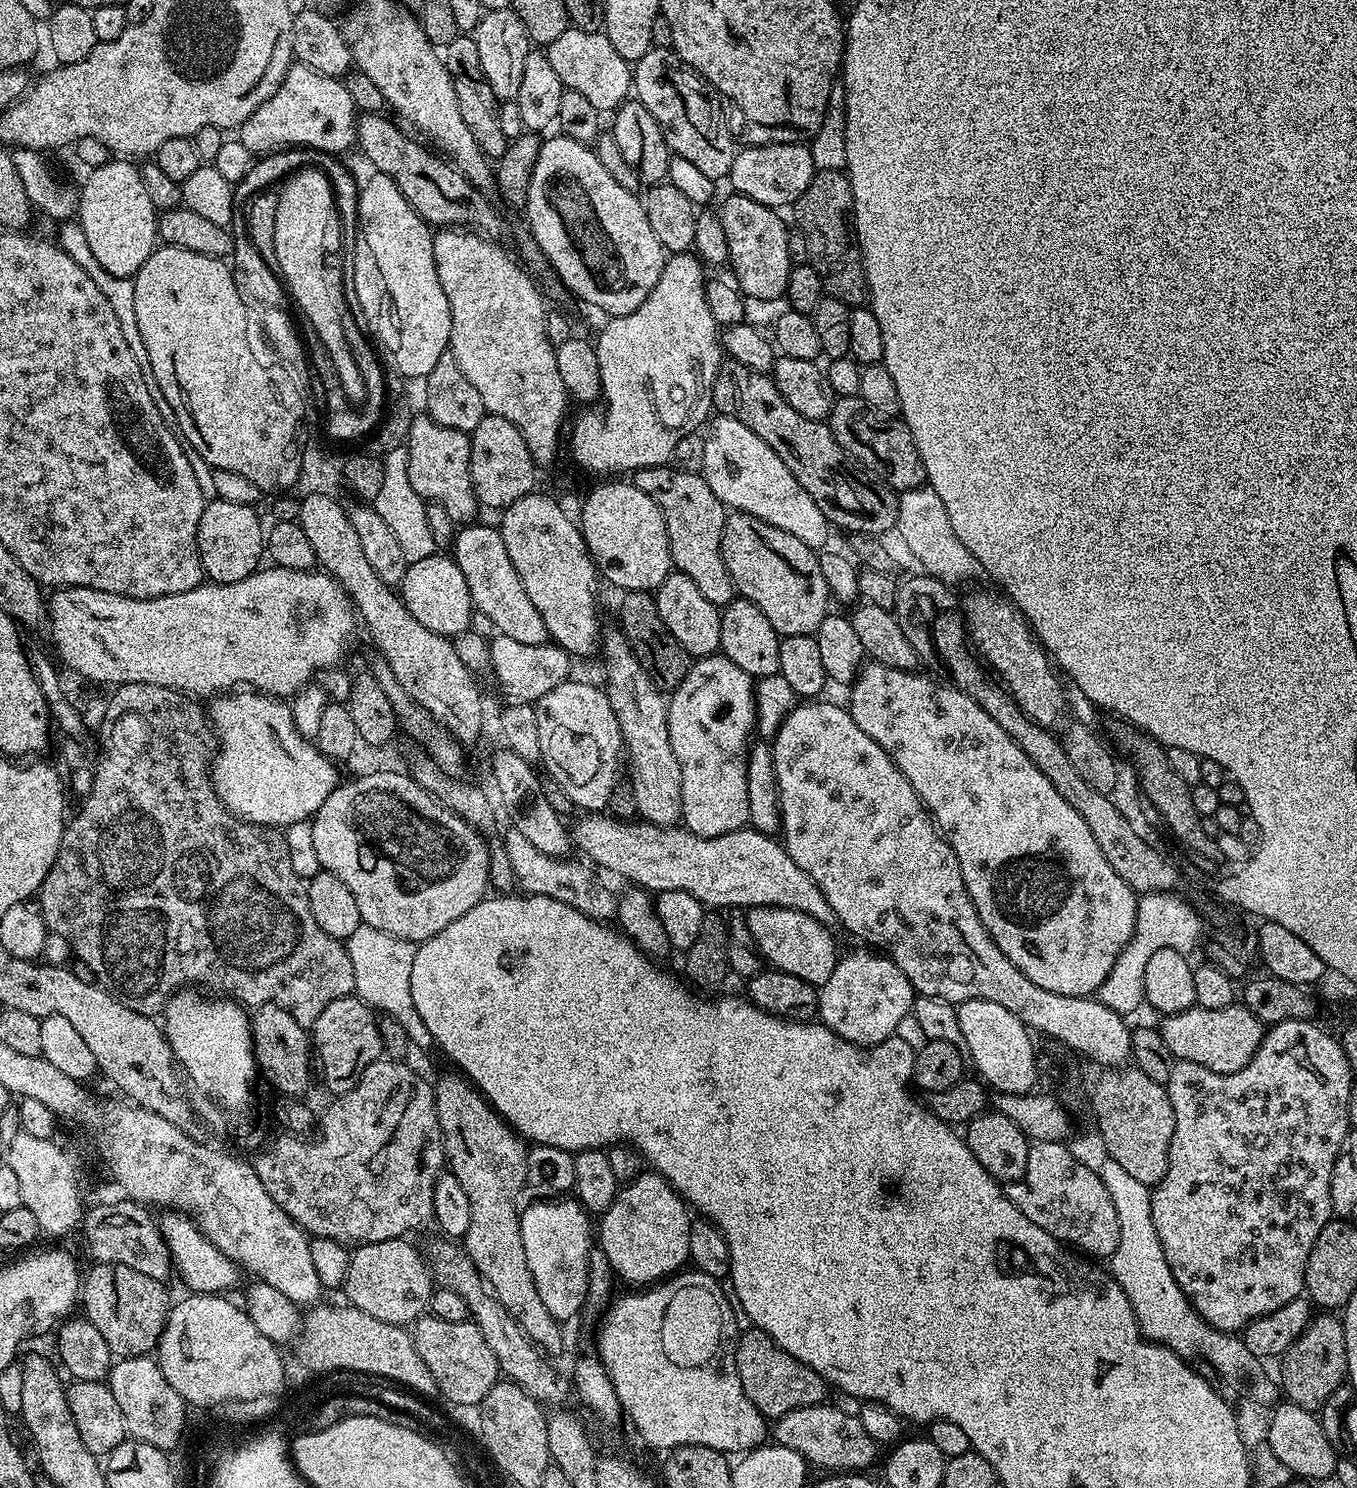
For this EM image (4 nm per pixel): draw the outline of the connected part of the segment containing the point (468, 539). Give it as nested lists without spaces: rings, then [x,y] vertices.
[[[472,522],[457,531],[454,541],[454,559],[462,570],[462,578],[466,578],[466,586],[470,586],[470,598],[475,611],[486,614],[493,620],[499,635],[514,638],[514,642],[523,644],[547,644],[550,637],[546,630],[546,622],[542,622],[542,614],[530,602],[526,594],[526,586],[522,586],[522,578],[518,578],[518,570],[510,562],[510,554],[506,554],[506,542],[502,542],[499,527],[481,522]]]

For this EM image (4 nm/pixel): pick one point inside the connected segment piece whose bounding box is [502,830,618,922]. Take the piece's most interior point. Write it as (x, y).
(565, 880)

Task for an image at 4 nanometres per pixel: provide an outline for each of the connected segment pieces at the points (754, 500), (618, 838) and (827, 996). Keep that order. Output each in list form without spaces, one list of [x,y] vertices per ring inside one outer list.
[[[716,414],[711,417],[707,428],[708,437],[704,440],[699,467],[704,481],[710,490],[714,490],[725,509],[762,518],[762,522],[770,522],[770,526],[778,526],[778,530],[794,534],[798,542],[806,542],[810,549],[824,550],[829,547],[830,525],[826,514],[818,510],[818,502],[814,502],[814,498],[802,490],[798,478],[790,474],[786,462],[774,454],[769,444],[762,442],[762,438],[758,438],[750,426],[742,426],[738,418]]]
[[[588,814],[583,818],[585,820],[578,821],[576,828],[574,824],[570,832],[575,847],[581,848],[597,869],[605,873],[613,872],[614,875],[629,880],[627,882],[629,885],[639,886],[652,894],[670,890],[689,892],[695,900],[712,910],[789,908],[806,914],[825,926],[837,923],[834,910],[826,902],[822,890],[818,890],[814,878],[810,878],[810,874],[806,874],[806,870],[802,870],[802,866],[798,866],[798,862],[790,858],[790,854],[779,839],[773,838],[767,832],[745,826],[714,838],[702,838],[695,836],[683,826],[629,822],[627,819],[617,819],[611,814]]]
[[[876,950],[848,952],[839,957],[834,974],[819,985],[819,1023],[825,1024],[834,1034],[861,1046],[871,1046],[893,1035],[905,1019],[909,1019],[914,999],[912,984],[898,970],[887,955]]]

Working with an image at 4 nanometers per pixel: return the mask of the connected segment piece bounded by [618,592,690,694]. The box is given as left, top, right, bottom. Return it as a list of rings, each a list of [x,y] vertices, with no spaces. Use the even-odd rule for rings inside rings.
[[[624,592],[620,600],[620,621],[618,627],[623,632],[626,642],[630,642],[630,650],[634,658],[646,670],[650,682],[661,692],[671,693],[686,678],[690,667],[690,657],[687,652],[674,642],[674,634],[666,630],[666,622],[662,622],[658,615],[658,606],[656,597],[652,592]]]

